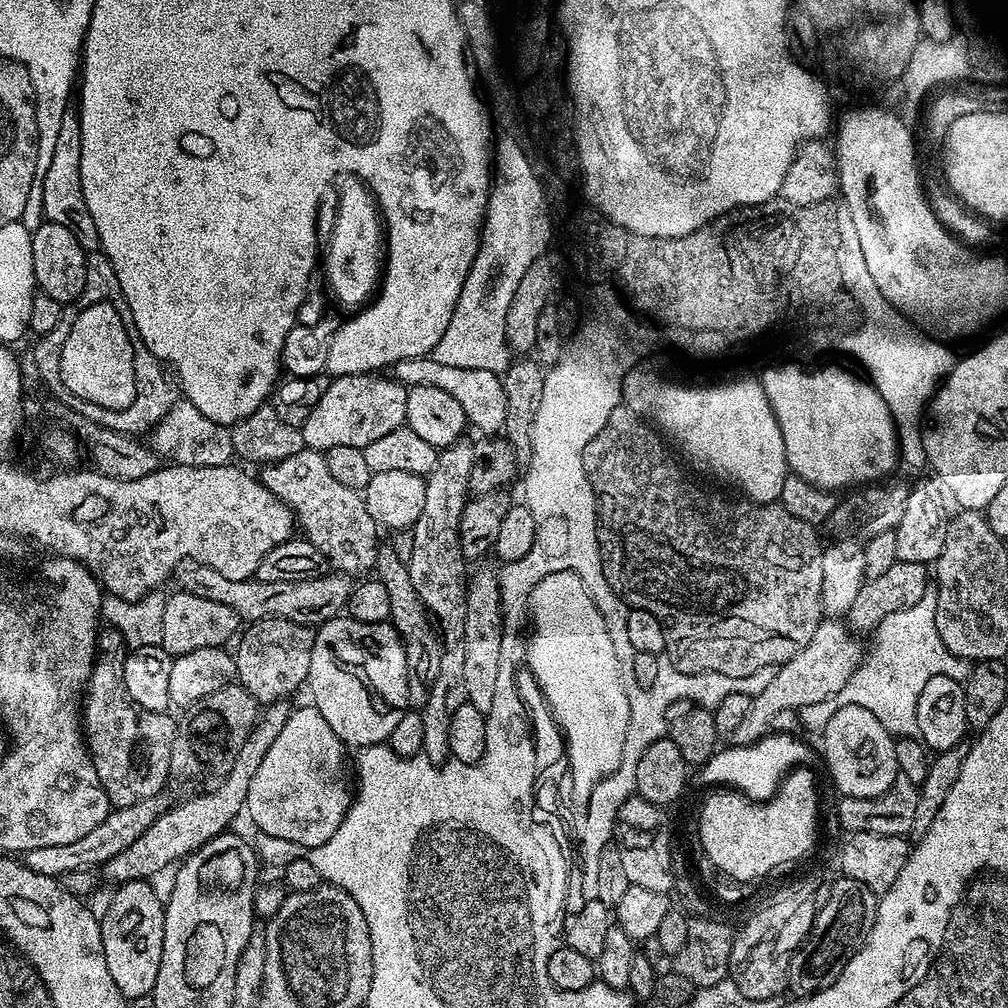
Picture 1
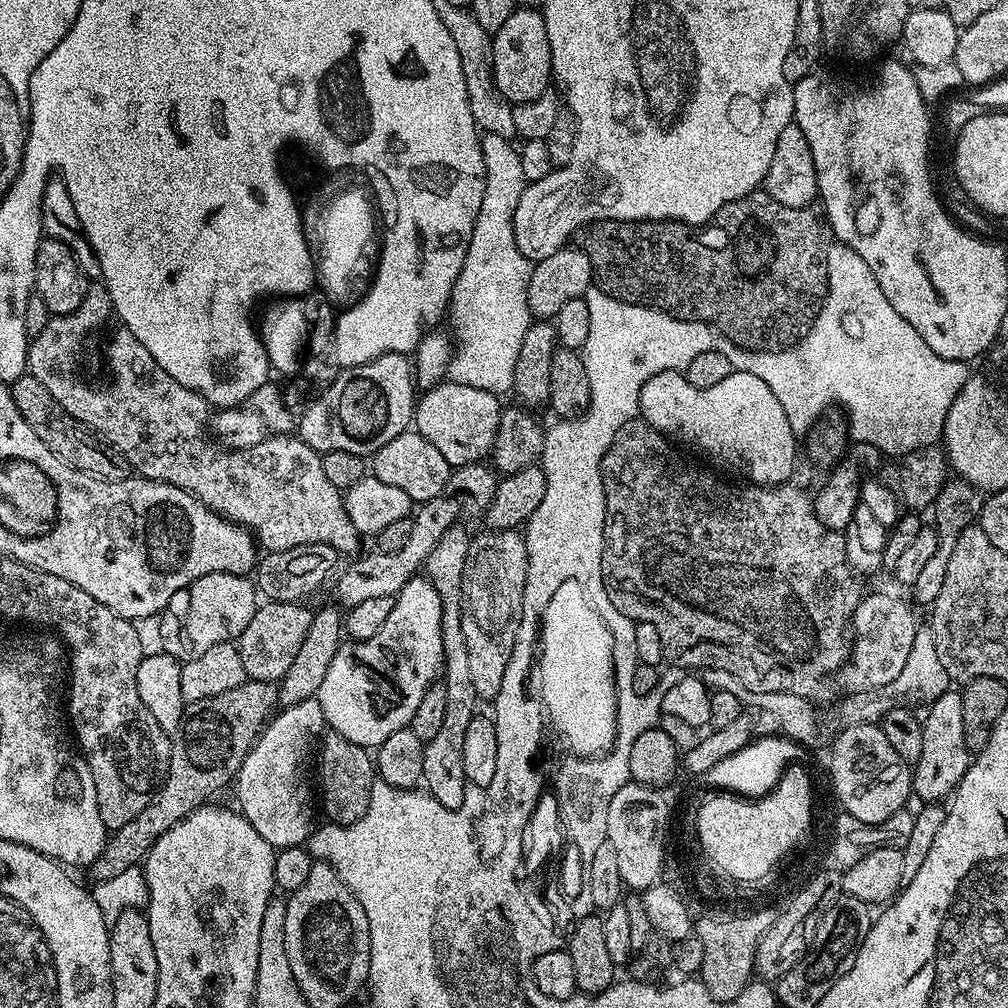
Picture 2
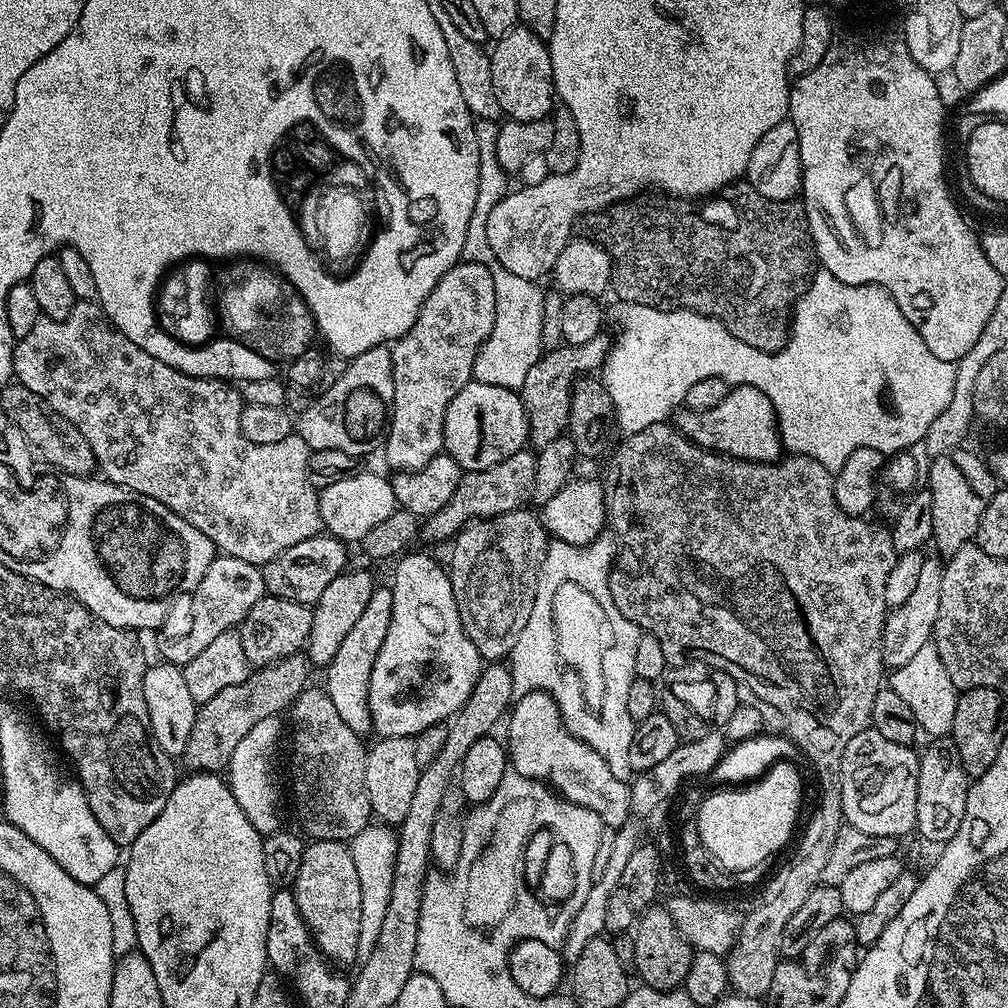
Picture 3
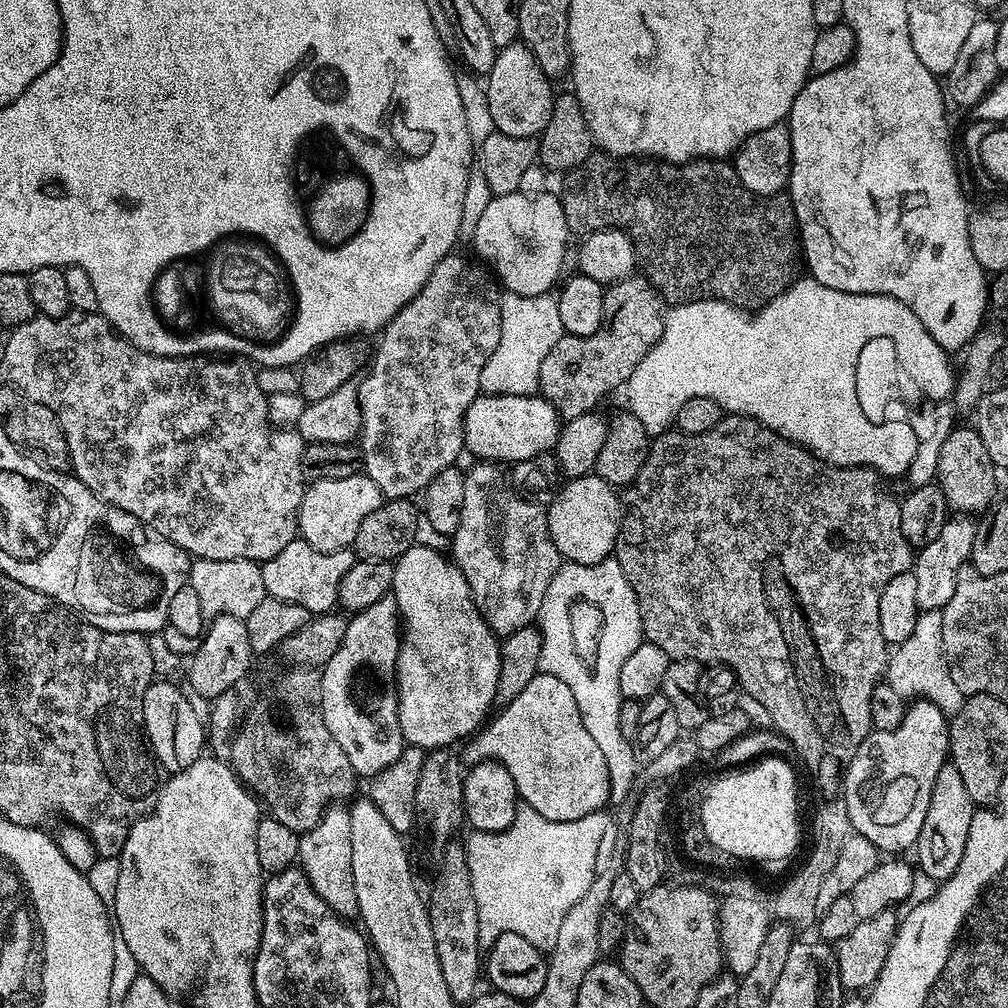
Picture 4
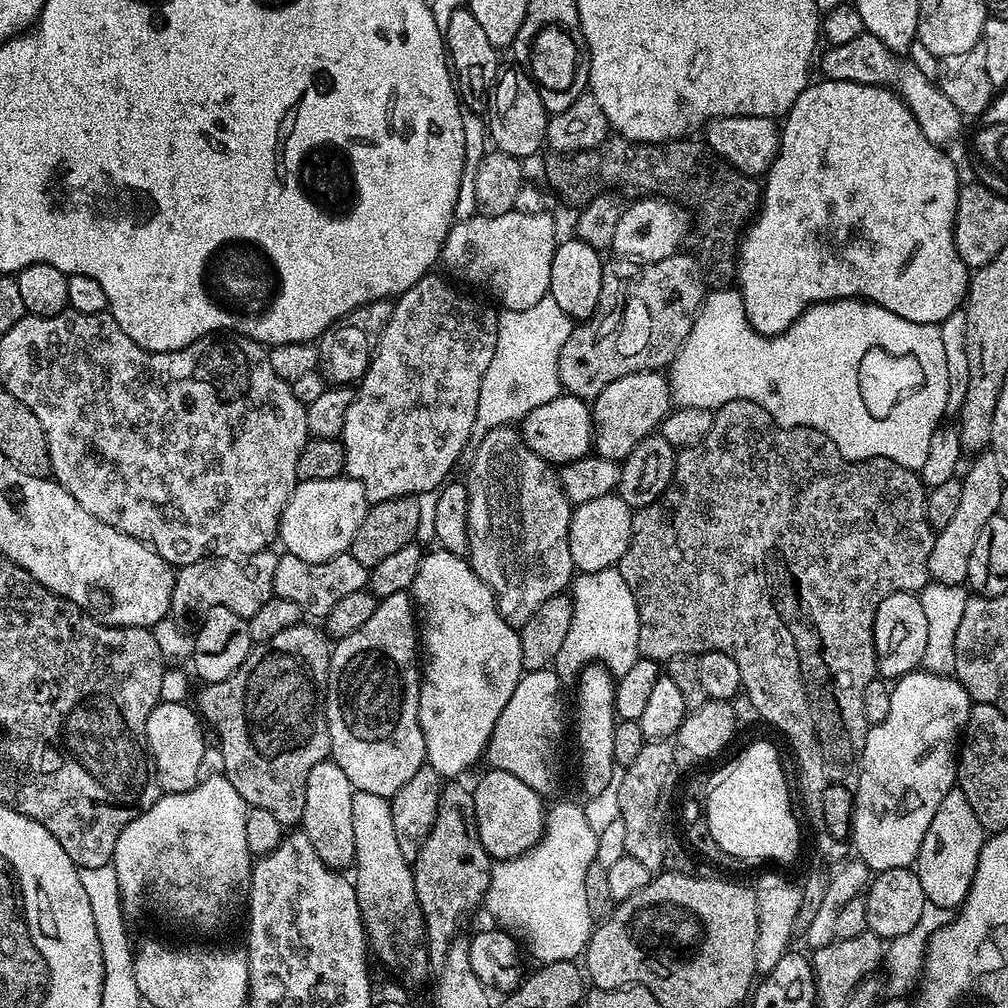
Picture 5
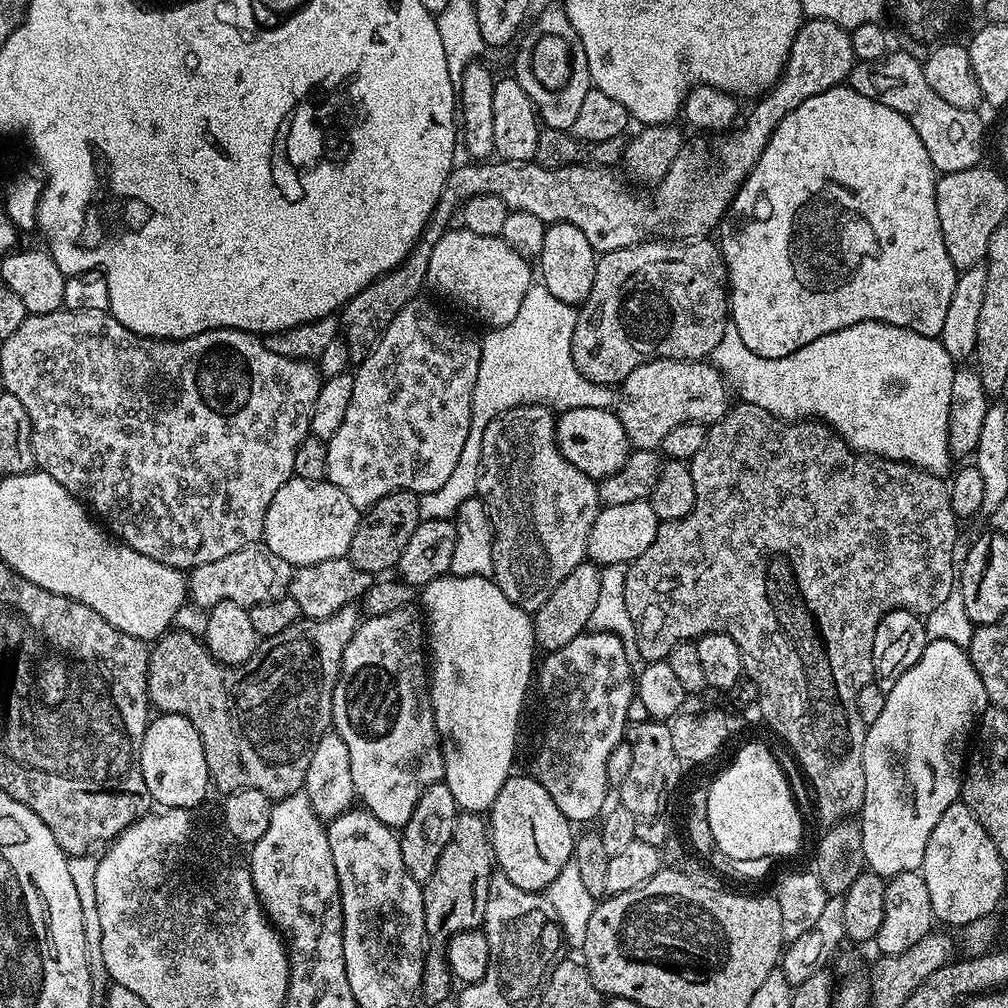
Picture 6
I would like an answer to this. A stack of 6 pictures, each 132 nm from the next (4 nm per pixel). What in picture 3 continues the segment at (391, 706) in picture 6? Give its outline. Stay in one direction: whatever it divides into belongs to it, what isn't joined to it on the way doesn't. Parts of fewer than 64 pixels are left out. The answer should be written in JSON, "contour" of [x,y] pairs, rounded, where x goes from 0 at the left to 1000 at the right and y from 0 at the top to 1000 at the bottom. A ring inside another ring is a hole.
{"contour":[[[374,581],[367,589],[367,597],[363,597],[363,603],[356,610],[355,617],[351,617],[351,621],[348,622],[347,629],[339,633],[339,641],[335,641],[335,649],[331,649],[331,653],[323,660],[323,667],[325,667],[323,686],[327,696],[331,696],[339,716],[343,716],[347,724],[356,728],[370,725],[365,704],[367,665],[379,639],[379,633],[383,631],[383,625],[387,623],[387,609],[390,605],[391,593],[388,582]]]}

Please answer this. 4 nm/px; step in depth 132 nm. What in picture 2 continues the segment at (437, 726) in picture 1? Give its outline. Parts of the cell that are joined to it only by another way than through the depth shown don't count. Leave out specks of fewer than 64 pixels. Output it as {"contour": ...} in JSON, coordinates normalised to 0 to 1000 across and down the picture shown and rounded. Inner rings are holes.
{"contour":[[[449,522],[442,530],[438,530],[438,534],[435,534],[435,540],[427,546],[419,564],[420,570],[435,587],[435,593],[438,599],[438,645],[440,646],[438,677],[442,681],[442,708],[438,720],[436,721],[435,728],[431,728],[431,732],[424,734],[421,740],[419,778],[432,794],[443,802],[458,800],[466,781],[458,764],[458,739],[462,729],[462,720],[466,720],[466,716],[474,708],[474,702],[472,702],[474,691],[468,680],[466,660],[462,650],[462,633],[458,630],[458,565],[462,563],[462,546],[466,535],[465,529],[460,529],[458,525],[459,523]]]}

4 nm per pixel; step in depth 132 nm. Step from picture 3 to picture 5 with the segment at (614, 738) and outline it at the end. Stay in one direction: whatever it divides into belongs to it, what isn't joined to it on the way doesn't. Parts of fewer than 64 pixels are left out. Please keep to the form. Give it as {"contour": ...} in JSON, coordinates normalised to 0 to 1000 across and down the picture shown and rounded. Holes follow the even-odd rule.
{"contour":[[[614,563],[593,565],[592,568],[576,567],[565,580],[567,612],[562,637],[554,649],[552,659],[557,672],[570,672],[581,659],[598,657],[604,664],[621,667],[635,651],[633,645],[633,601],[621,573]]]}

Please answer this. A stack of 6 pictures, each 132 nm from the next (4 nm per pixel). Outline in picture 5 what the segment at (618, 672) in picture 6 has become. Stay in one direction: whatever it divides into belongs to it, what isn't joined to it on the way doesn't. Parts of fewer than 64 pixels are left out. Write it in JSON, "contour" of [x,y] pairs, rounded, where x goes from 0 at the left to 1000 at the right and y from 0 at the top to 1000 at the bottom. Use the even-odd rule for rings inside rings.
{"contour":[[[588,657],[579,661],[571,677],[571,738],[575,741],[575,778],[579,781],[579,790],[584,792],[600,789],[604,785],[608,777],[607,762],[612,761],[609,752],[609,724],[613,717],[610,704],[612,676],[598,658]]]}

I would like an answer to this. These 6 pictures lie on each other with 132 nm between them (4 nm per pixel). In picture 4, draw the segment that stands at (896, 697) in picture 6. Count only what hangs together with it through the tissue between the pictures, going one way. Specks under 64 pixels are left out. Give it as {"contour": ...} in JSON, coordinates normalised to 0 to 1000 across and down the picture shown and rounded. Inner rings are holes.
{"contour":[[[906,693],[904,697],[897,703],[897,711],[895,716],[887,724],[864,725],[861,731],[855,736],[855,740],[851,740],[851,744],[847,748],[847,752],[843,756],[843,760],[837,769],[837,780],[835,789],[839,796],[839,804],[843,808],[843,815],[845,816],[846,826],[850,829],[858,829],[863,831],[863,835],[867,835],[867,839],[872,841],[877,847],[897,847],[897,844],[904,842],[909,836],[911,827],[915,823],[915,815],[919,815],[919,804],[923,804],[923,784],[927,784],[927,772],[931,772],[931,764],[935,764],[935,760],[941,753],[940,748],[940,715],[941,711],[931,700],[925,698],[919,693]]]}

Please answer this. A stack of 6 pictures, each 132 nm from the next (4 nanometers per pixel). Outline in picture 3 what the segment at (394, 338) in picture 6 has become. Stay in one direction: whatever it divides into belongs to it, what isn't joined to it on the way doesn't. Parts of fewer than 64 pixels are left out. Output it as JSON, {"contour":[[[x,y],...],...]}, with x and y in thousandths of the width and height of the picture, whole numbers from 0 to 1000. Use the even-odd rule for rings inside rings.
{"contour":[[[457,260],[451,262],[427,288],[423,300],[419,300],[415,315],[403,331],[399,331],[388,342],[389,366],[391,367],[391,399],[381,434],[379,449],[393,468],[412,468],[423,462],[440,448],[440,408],[442,403],[468,378],[468,368],[474,347],[486,331],[492,314],[492,285],[488,267],[482,262]]]}

